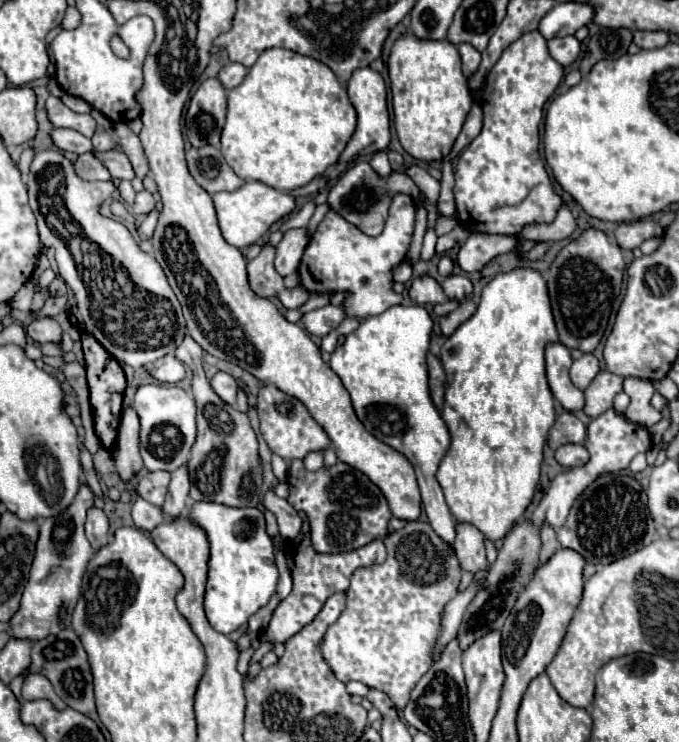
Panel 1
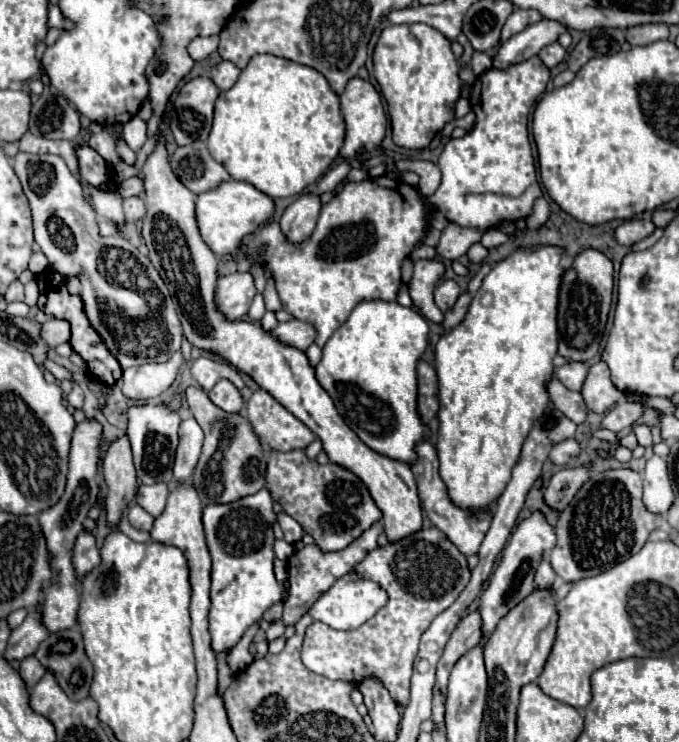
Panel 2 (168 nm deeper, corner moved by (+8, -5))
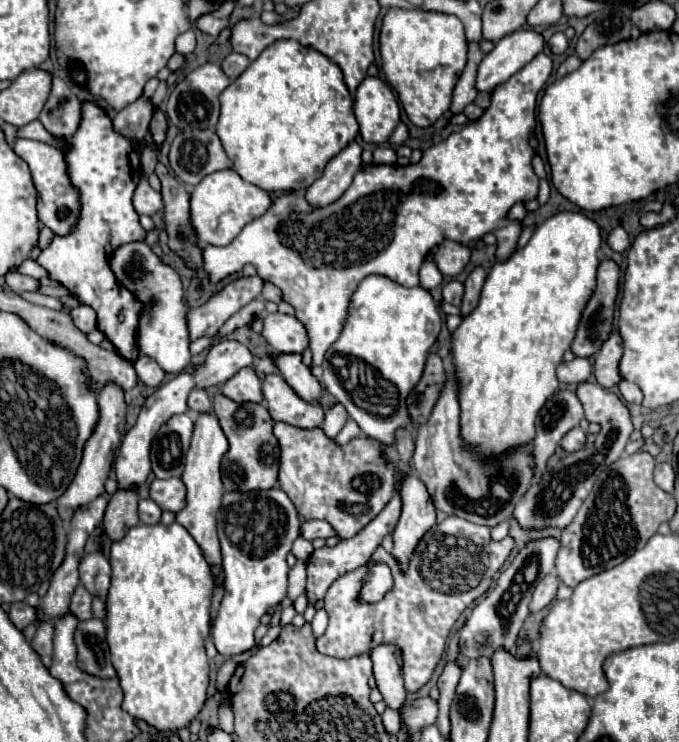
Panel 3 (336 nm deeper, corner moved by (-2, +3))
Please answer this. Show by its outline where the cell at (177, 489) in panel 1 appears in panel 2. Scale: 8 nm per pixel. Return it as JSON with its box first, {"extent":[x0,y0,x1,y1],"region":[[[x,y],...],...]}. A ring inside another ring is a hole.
{"extent":[174,418,204,484],"region":[[[194,418],[182,420],[180,426],[180,446],[176,450],[176,462],[174,462],[174,484],[182,484],[182,480],[190,480],[194,466],[198,462],[200,450],[202,450],[204,434]]]}

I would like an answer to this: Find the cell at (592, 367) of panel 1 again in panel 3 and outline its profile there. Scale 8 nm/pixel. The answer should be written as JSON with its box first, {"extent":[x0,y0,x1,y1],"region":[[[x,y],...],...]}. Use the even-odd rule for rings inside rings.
{"extent":[556,358,592,384],"region":[[[574,358],[572,362],[562,362],[556,368],[556,376],[564,384],[582,384],[590,378],[592,374],[592,364],[588,358]]]}

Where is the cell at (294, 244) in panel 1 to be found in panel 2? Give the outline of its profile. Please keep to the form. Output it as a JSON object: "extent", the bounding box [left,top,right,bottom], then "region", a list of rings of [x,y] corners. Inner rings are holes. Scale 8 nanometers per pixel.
{"extent":[280,194,322,244],"region":[[[304,194],[296,202],[292,202],[286,212],[280,218],[282,234],[290,244],[302,244],[302,240],[310,238],[310,232],[314,232],[318,212],[322,204],[318,196]]]}

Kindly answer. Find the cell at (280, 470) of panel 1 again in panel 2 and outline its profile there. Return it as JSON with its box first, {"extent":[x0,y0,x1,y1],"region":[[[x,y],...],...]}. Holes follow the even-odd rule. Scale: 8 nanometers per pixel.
{"extent":[202,488,282,652],"region":[[[268,488],[232,504],[210,504],[202,512],[206,544],[212,556],[210,636],[216,652],[224,652],[234,646],[250,624],[260,620],[272,604],[282,600],[282,588],[278,586],[272,570],[274,534],[270,524],[274,520],[276,514],[272,510]]]}

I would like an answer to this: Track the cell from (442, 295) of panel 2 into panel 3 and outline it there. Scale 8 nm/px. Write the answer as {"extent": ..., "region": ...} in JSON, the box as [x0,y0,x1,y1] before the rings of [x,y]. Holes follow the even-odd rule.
{"extent":[442,280,464,306],"region":[[[452,280],[452,282],[444,284],[444,288],[442,288],[444,302],[454,304],[454,306],[460,306],[462,294],[464,294],[464,284],[462,284],[462,282],[458,282],[458,280]]]}

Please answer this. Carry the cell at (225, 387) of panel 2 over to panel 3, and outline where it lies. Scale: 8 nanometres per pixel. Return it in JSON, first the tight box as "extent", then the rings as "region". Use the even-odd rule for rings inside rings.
{"extent":[222,368,264,402],"region":[[[242,368],[236,376],[232,376],[222,386],[222,394],[234,402],[264,402],[262,384],[254,368]]]}

